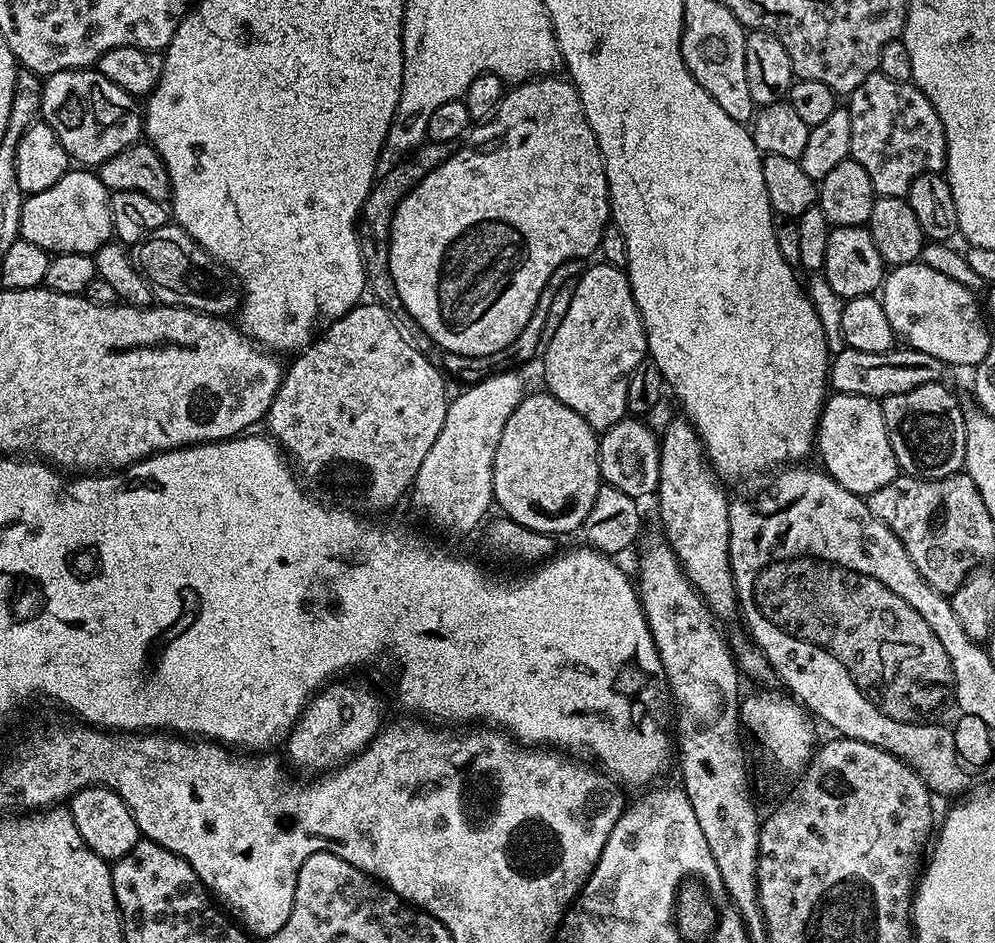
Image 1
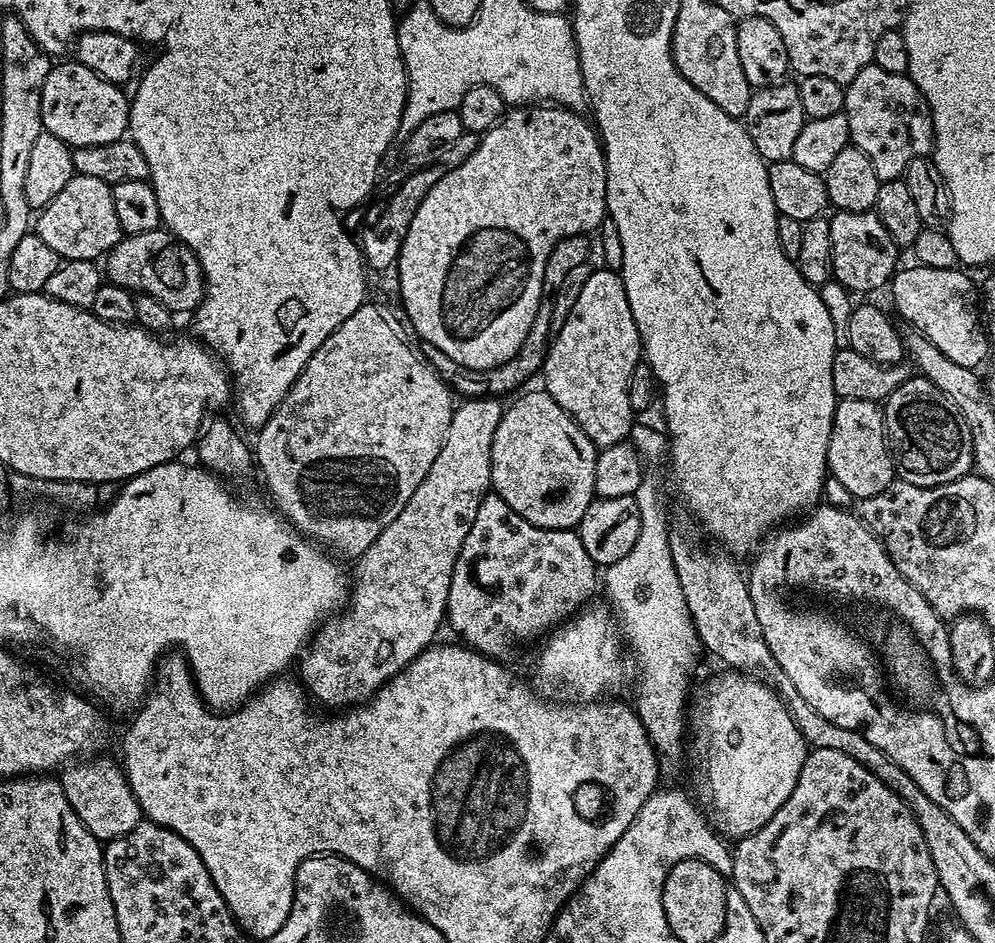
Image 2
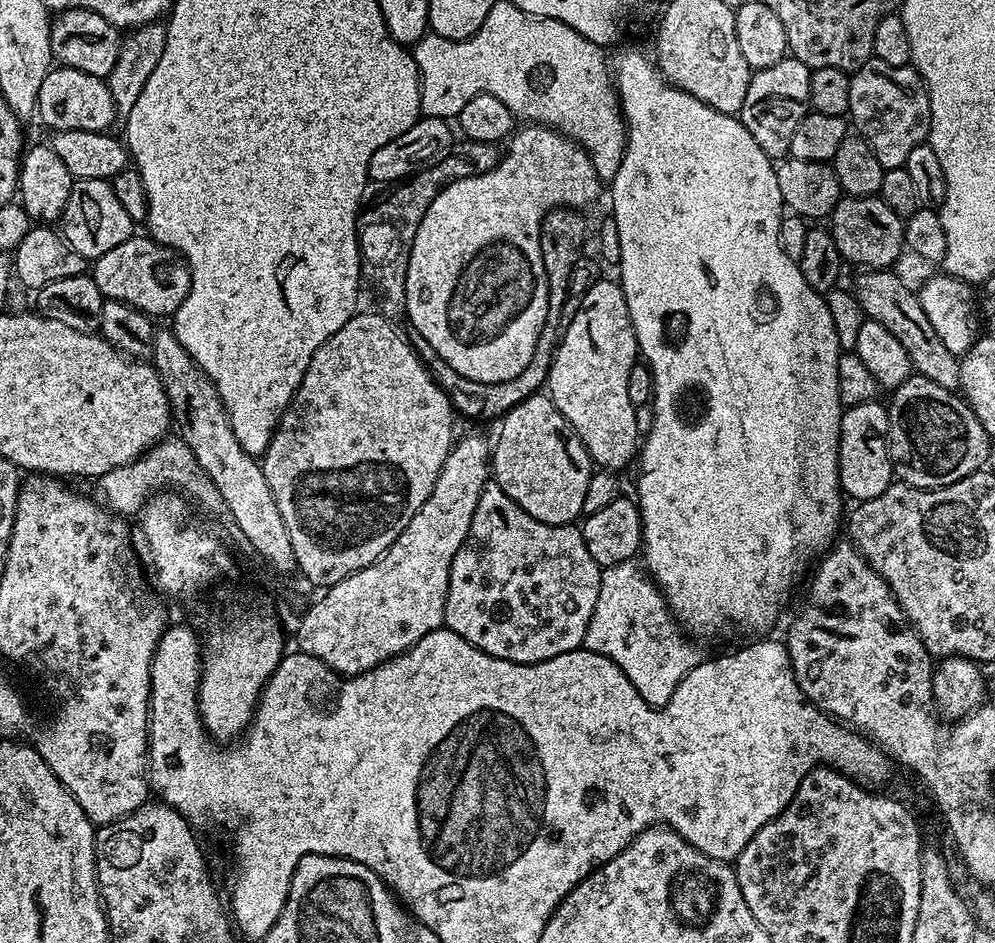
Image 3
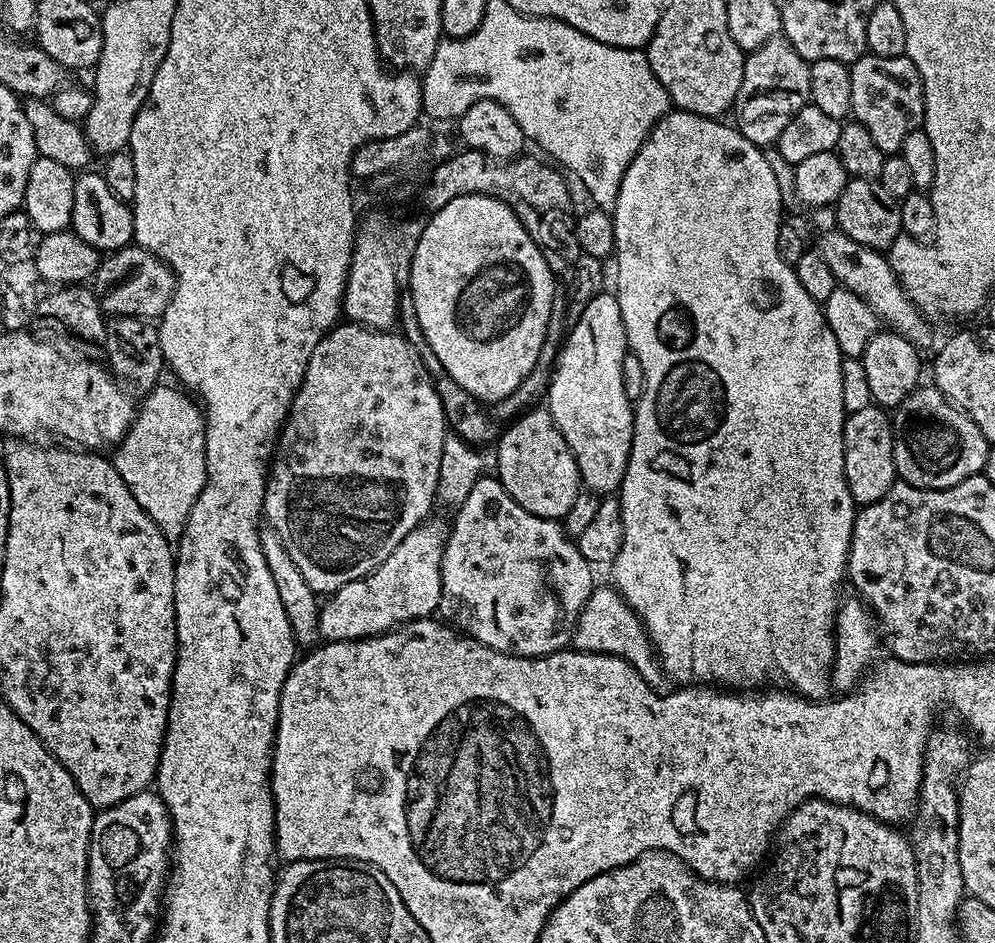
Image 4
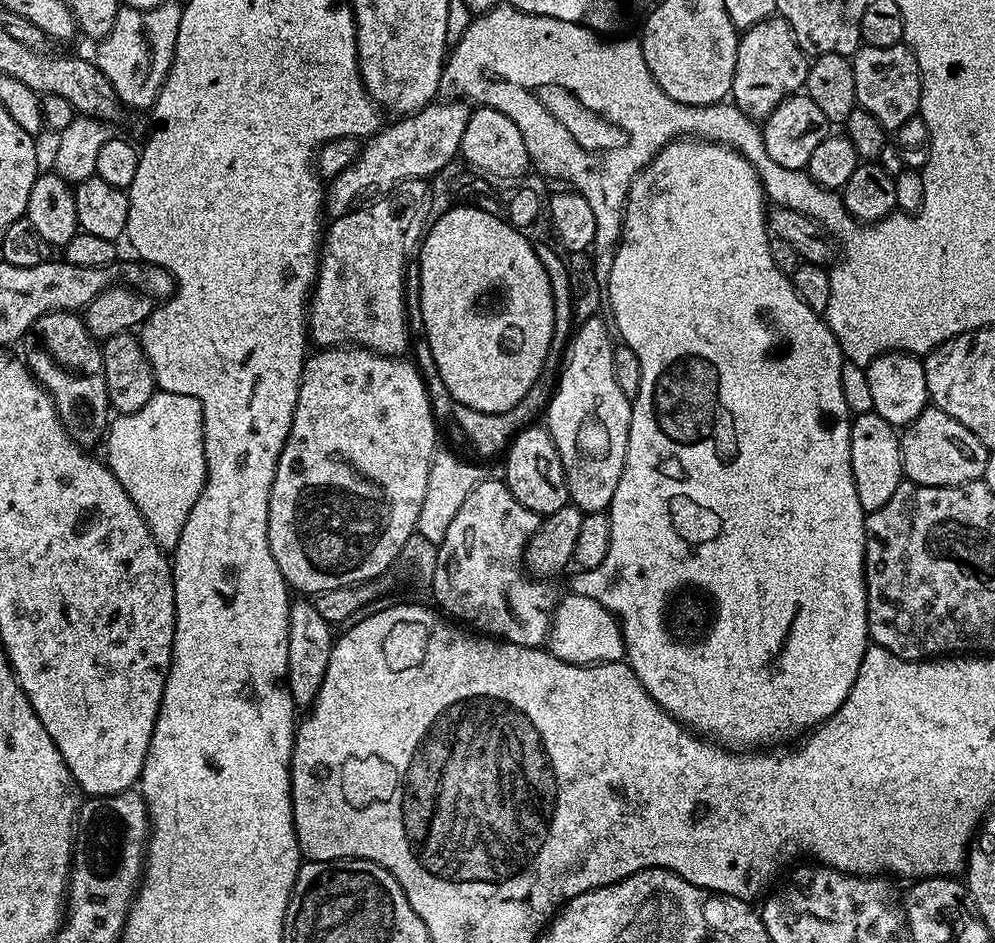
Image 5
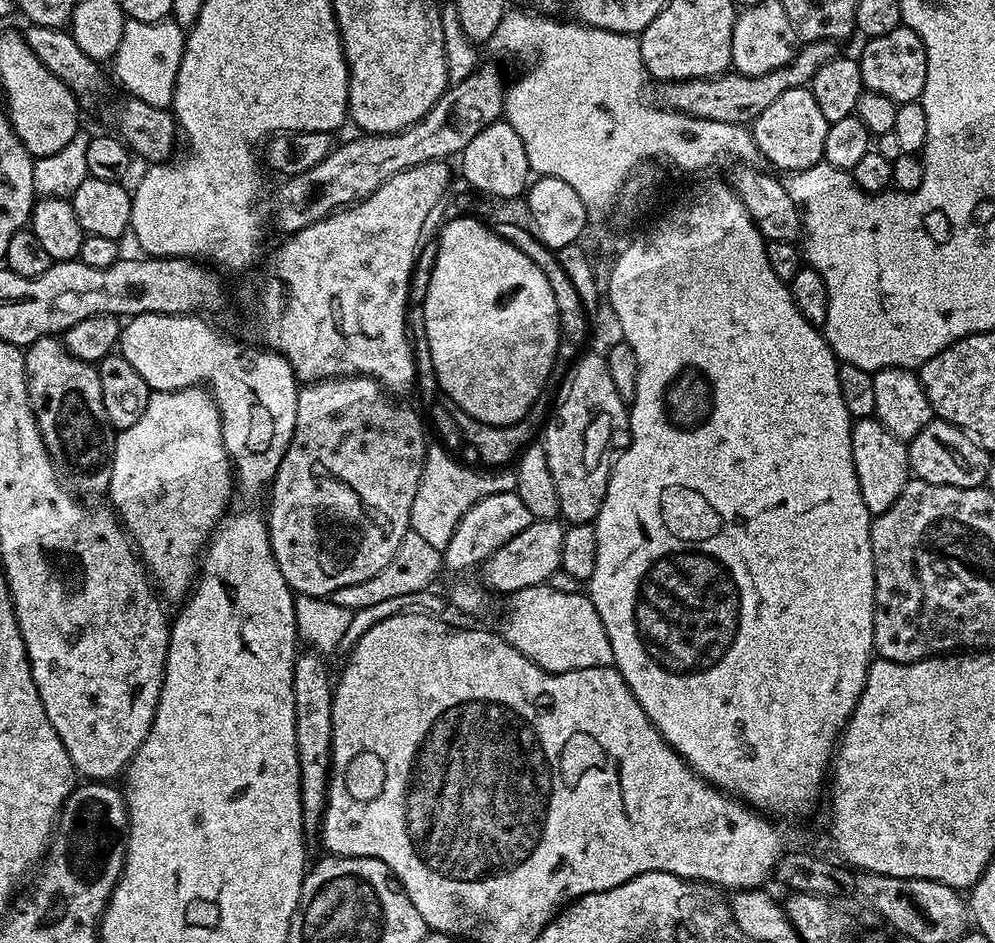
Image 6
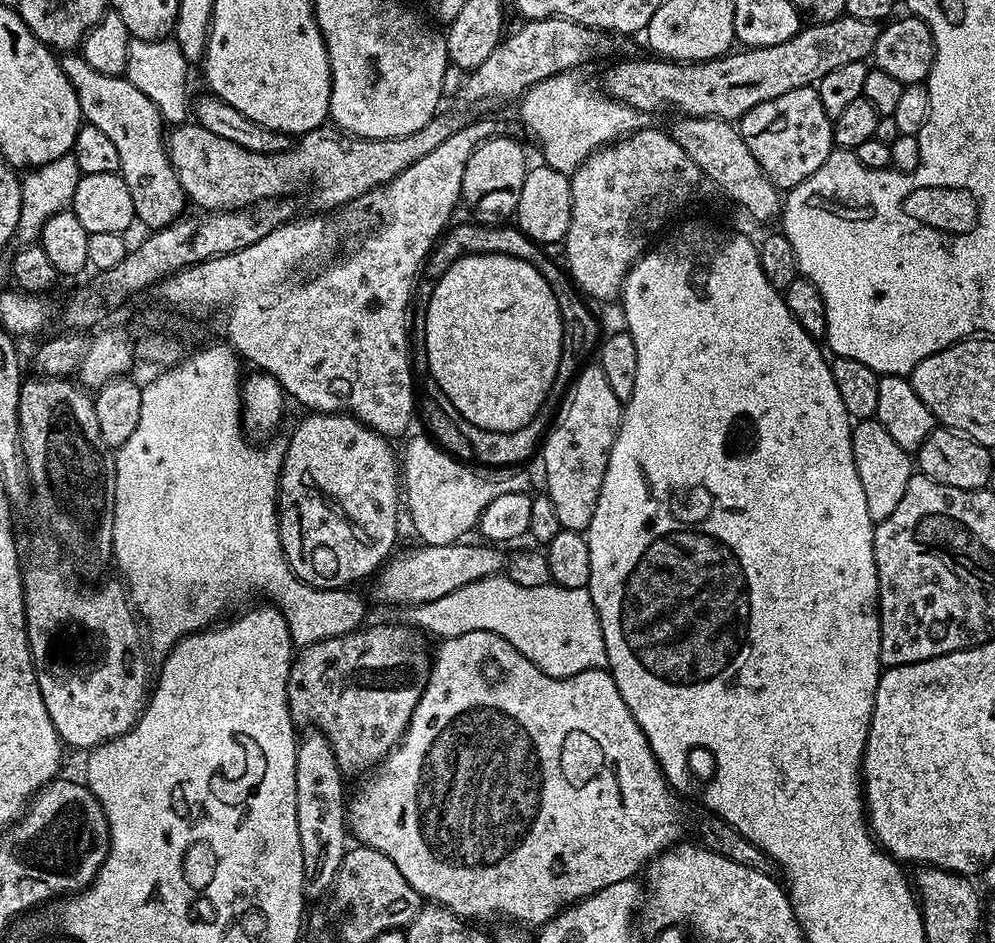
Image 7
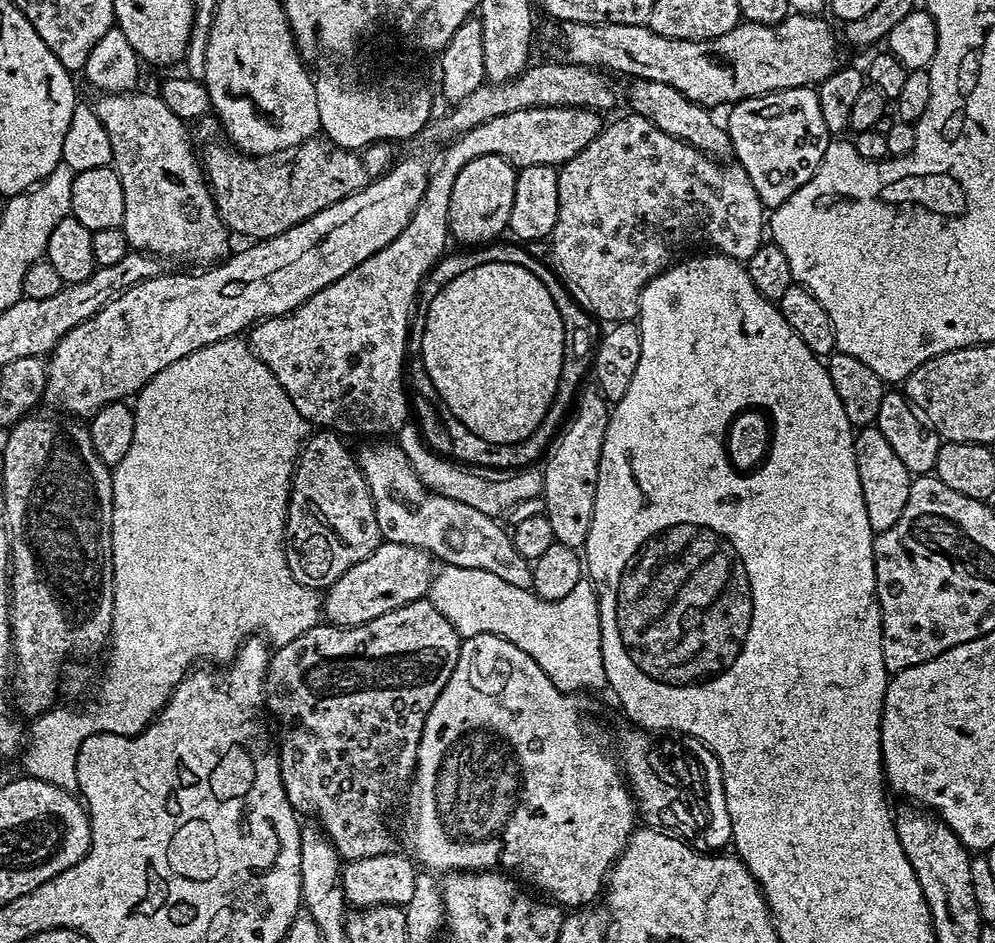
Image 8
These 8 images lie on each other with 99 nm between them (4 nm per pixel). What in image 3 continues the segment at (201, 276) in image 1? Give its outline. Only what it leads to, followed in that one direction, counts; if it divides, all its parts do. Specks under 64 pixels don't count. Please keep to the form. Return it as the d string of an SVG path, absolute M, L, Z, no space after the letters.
M134 234L122 242L122 246L106 250L106 254L91 265L90 275L105 300L126 302L153 318L168 318L175 314L178 306L182 306L192 281L187 260L144 234Z

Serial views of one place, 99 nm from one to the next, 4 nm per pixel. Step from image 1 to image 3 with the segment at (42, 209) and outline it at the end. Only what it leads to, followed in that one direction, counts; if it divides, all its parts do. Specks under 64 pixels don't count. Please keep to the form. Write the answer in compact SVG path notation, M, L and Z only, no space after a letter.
M107 180L75 181L70 190L70 198L66 202L66 210L62 217L63 224L64 241L74 250L78 250L78 254L82 254L88 262L94 262L99 256L106 254L106 250L114 250L114 246L122 246L122 242L126 242L134 235L134 221L130 218L130 214L126 214L125 208L118 203L118 198L114 198L114 190Z

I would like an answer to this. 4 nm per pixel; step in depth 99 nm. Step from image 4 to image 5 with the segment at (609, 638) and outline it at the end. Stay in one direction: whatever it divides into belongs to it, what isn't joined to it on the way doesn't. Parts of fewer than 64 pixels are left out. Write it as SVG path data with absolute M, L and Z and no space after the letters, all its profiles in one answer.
M568 594L557 603L552 614L552 627L548 630L547 651L571 664L610 664L625 659L624 636L620 633L620 621L606 606L589 596Z

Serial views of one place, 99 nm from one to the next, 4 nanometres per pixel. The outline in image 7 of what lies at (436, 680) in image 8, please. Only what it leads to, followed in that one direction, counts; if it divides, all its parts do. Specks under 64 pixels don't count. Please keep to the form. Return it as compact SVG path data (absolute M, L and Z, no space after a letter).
M400 624L368 627L299 649L288 675L288 710L293 724L320 731L330 742L334 758L344 774L367 773L399 744L428 684L430 656L424 653L419 631L403 628Z

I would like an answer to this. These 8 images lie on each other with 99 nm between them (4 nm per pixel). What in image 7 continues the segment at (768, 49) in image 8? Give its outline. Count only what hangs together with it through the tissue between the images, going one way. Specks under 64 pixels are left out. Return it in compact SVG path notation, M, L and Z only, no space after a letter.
M551 16L545 20L524 20L521 28L513 36L505 35L500 44L482 62L482 66L467 73L464 96L468 100L497 100L504 104L507 100L519 101L529 88L551 76L579 69L579 64L608 56L612 52L613 37L599 28L587 28L578 22Z

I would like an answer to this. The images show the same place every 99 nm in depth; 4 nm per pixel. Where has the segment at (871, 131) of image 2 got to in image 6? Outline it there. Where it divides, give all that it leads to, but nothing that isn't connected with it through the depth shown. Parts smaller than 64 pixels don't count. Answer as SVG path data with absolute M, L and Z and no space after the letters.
M901 26L863 43L858 59L865 89L886 94L897 106L917 103L926 86L926 46L922 46L922 38L914 30Z

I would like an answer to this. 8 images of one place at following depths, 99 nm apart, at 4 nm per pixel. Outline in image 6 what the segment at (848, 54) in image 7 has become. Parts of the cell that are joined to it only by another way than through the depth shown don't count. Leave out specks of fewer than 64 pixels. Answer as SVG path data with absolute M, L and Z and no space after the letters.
M830 40L805 43L787 66L761 76L742 76L735 70L729 70L723 76L712 76L709 80L666 80L655 85L655 99L659 107L669 108L671 112L706 118L710 122L748 126L758 114L762 114L762 110L766 110L766 106L770 106L770 102L774 102L774 98L786 94L786 90L811 85L814 74L818 74L818 70L822 70L826 62L836 59L836 48L837 45Z

